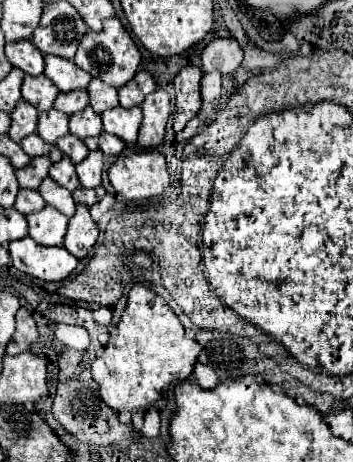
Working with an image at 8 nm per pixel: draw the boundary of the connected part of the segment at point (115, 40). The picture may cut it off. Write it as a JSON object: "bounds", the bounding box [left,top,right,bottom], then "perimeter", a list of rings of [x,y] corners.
{"bounds":[74,18,140,88],"perimeter":[[[108,18],[102,22],[100,32],[92,32],[92,30],[86,32],[86,36],[78,44],[78,52],[74,56],[74,62],[82,70],[90,72],[94,78],[100,78],[100,80],[120,88],[134,78],[138,64],[140,64],[140,52],[138,52],[134,40],[130,38],[130,34],[126,32],[126,28],[122,26],[122,22],[118,18]]]}

